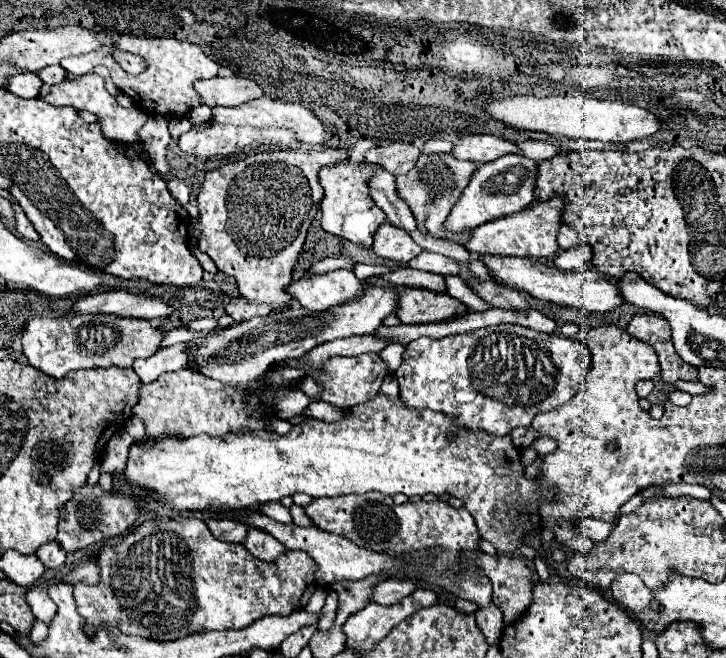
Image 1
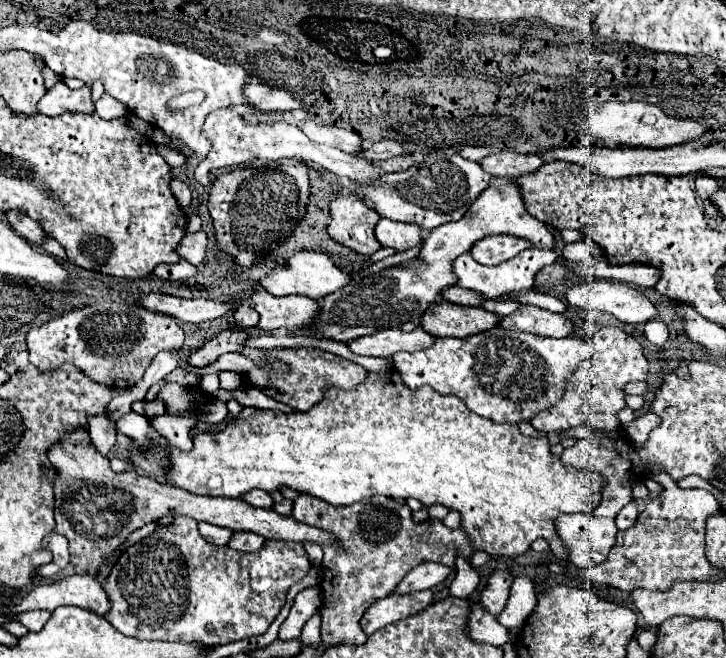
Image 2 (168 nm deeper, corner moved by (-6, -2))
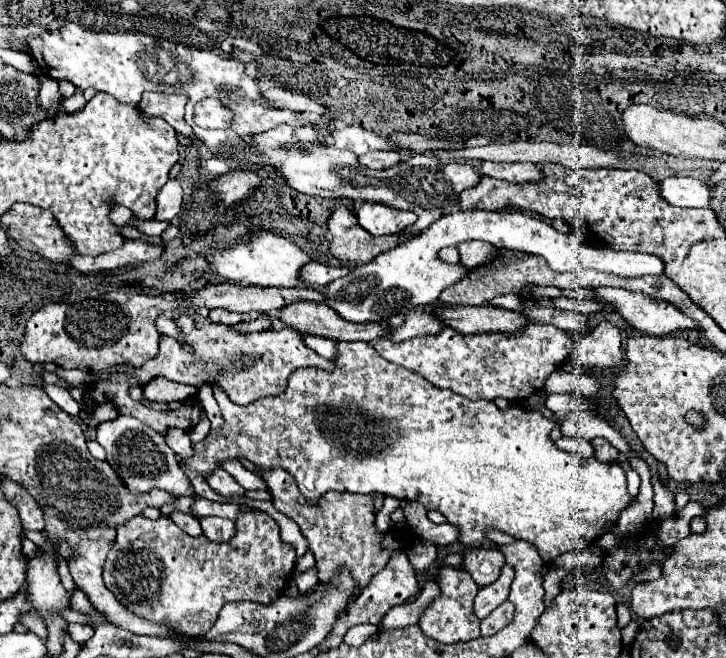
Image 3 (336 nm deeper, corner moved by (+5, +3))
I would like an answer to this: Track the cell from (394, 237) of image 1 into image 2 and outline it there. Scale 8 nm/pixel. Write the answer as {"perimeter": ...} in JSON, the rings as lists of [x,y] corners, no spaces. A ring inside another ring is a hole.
{"perimeter":[[[380,218],[374,232],[382,246],[396,248],[398,252],[418,246],[422,242],[422,228],[408,222],[392,222],[388,218]]]}

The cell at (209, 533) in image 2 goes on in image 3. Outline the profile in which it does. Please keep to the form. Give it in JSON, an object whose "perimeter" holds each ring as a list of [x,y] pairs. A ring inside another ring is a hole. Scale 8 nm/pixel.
{"perimeter":[[[175,511],[169,515],[185,533],[189,533],[191,537],[199,537],[203,535],[203,529],[201,529],[201,523],[197,521],[197,517],[189,515],[189,513],[181,513],[181,511]]]}

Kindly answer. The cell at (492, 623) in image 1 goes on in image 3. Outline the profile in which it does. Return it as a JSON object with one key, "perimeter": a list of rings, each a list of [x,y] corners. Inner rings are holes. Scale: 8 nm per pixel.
{"perimeter":[[[469,549],[463,561],[463,567],[471,573],[477,587],[487,587],[497,581],[501,565],[505,565],[505,557],[497,549]]]}

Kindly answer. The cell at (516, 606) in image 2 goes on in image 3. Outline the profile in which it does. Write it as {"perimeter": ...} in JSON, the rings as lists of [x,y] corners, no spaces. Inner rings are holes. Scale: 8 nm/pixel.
{"perimeter":[[[505,565],[501,569],[501,577],[493,585],[479,589],[479,593],[475,597],[475,615],[479,619],[485,619],[491,611],[495,611],[501,603],[507,601],[513,579],[515,579],[515,569],[511,565]]]}

